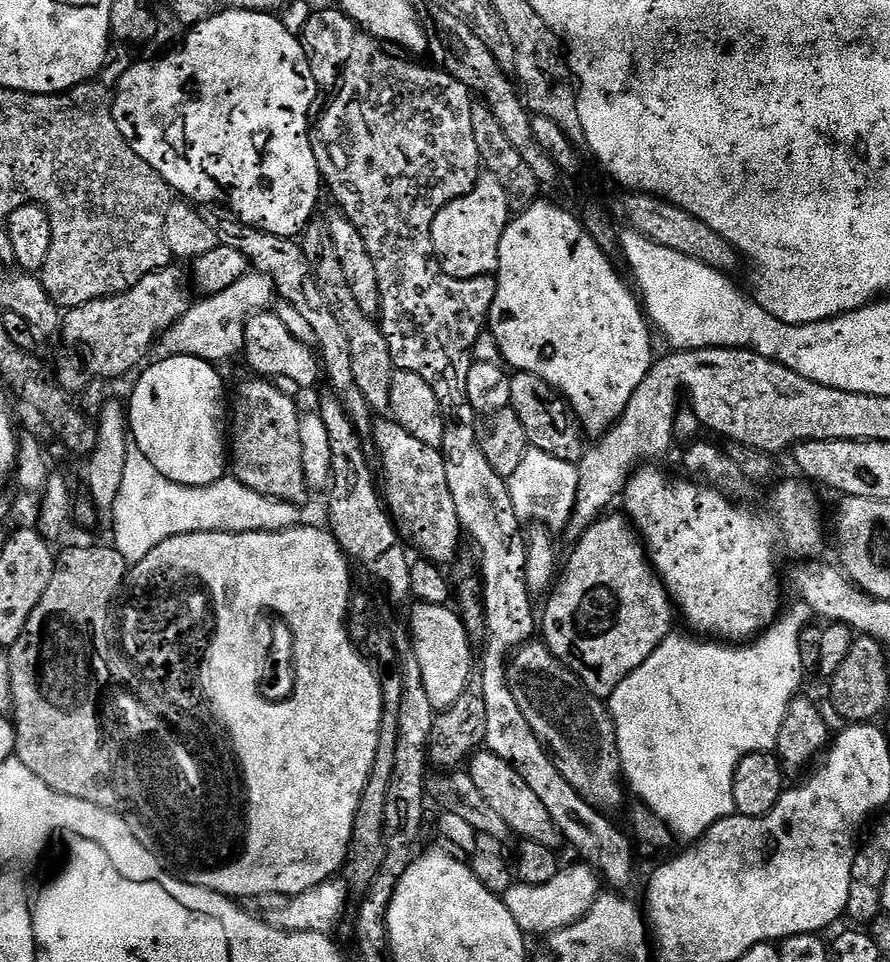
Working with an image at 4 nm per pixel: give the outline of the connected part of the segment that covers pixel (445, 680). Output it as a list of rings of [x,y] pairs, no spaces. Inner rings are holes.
[[[416,602],[412,605],[412,613],[410,617],[410,627],[414,644],[414,651],[416,654],[418,654],[419,665],[422,666],[422,683],[426,685],[426,694],[430,698],[430,702],[438,710],[446,710],[450,706],[454,706],[454,702],[458,702],[458,698],[462,698],[462,694],[466,691],[466,689],[468,689],[468,685],[474,676],[474,668],[472,672],[472,647],[474,647],[473,641],[468,635],[468,631],[464,629],[464,622],[460,619],[459,611],[452,609],[451,612],[450,609],[451,607],[442,604],[422,604]]]

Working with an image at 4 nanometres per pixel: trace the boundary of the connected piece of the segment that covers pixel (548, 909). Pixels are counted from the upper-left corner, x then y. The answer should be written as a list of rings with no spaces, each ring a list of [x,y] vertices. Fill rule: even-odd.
[[[576,862],[573,868],[561,867],[560,873],[542,886],[513,883],[510,891],[503,893],[502,899],[506,910],[514,914],[514,922],[518,922],[524,933],[532,935],[533,932],[544,938],[578,923],[595,906],[601,895],[602,881],[598,873],[587,864]]]

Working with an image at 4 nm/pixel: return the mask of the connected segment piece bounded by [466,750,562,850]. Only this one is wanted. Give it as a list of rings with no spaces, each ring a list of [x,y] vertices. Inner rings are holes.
[[[481,750],[467,761],[466,771],[474,786],[478,786],[478,791],[486,797],[486,802],[490,802],[491,808],[501,816],[502,822],[506,822],[506,826],[510,826],[512,833],[520,840],[538,842],[553,850],[559,849],[562,837],[554,818],[550,818],[546,806],[542,806],[542,801],[538,799],[538,794],[530,790],[530,785],[522,779],[518,770],[514,770],[514,766],[510,766],[510,762],[502,762],[498,754]]]

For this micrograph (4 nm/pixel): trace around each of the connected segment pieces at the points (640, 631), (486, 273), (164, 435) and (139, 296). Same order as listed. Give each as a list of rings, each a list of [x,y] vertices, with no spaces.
[[[605,515],[596,521],[586,530],[586,534],[580,540],[575,541],[572,553],[568,556],[568,565],[563,565],[562,571],[559,573],[558,579],[555,581],[554,587],[551,589],[550,595],[547,597],[548,605],[544,608],[544,616],[542,612],[542,632],[544,628],[543,643],[548,645],[548,649],[556,655],[556,659],[561,660],[563,664],[569,668],[573,674],[589,688],[594,696],[601,698],[611,697],[618,685],[620,685],[626,677],[631,674],[638,666],[642,666],[642,662],[646,662],[646,658],[650,658],[650,654],[654,654],[654,650],[658,650],[658,646],[667,636],[673,635],[672,628],[672,612],[674,616],[674,601],[668,594],[668,589],[660,582],[660,577],[656,574],[656,569],[652,567],[652,562],[648,558],[648,553],[633,525],[629,523],[623,515],[612,516]]]
[[[481,175],[465,196],[452,200],[438,214],[432,223],[432,254],[439,262],[440,268],[450,278],[459,280],[478,280],[488,278],[499,269],[500,266],[500,243],[502,234],[508,228],[510,219],[510,205],[506,198],[506,192],[492,176]]]
[[[171,356],[165,360],[157,359],[155,363],[149,363],[139,373],[140,393],[136,396],[136,416],[140,419],[138,446],[142,454],[154,462],[161,474],[182,486],[205,488],[225,479],[226,432],[225,429],[224,432],[220,429],[220,423],[223,420],[225,423],[226,420],[226,404],[224,408],[224,380],[219,372],[221,369],[193,356]]]
[[[180,266],[148,274],[138,286],[118,296],[86,302],[63,313],[58,340],[64,343],[64,349],[56,356],[54,373],[57,384],[65,392],[80,394],[95,380],[108,382],[112,380],[111,376],[135,373],[145,363],[144,355],[153,351],[156,341],[178,323],[190,307],[189,277],[185,269],[183,272],[176,267]]]

